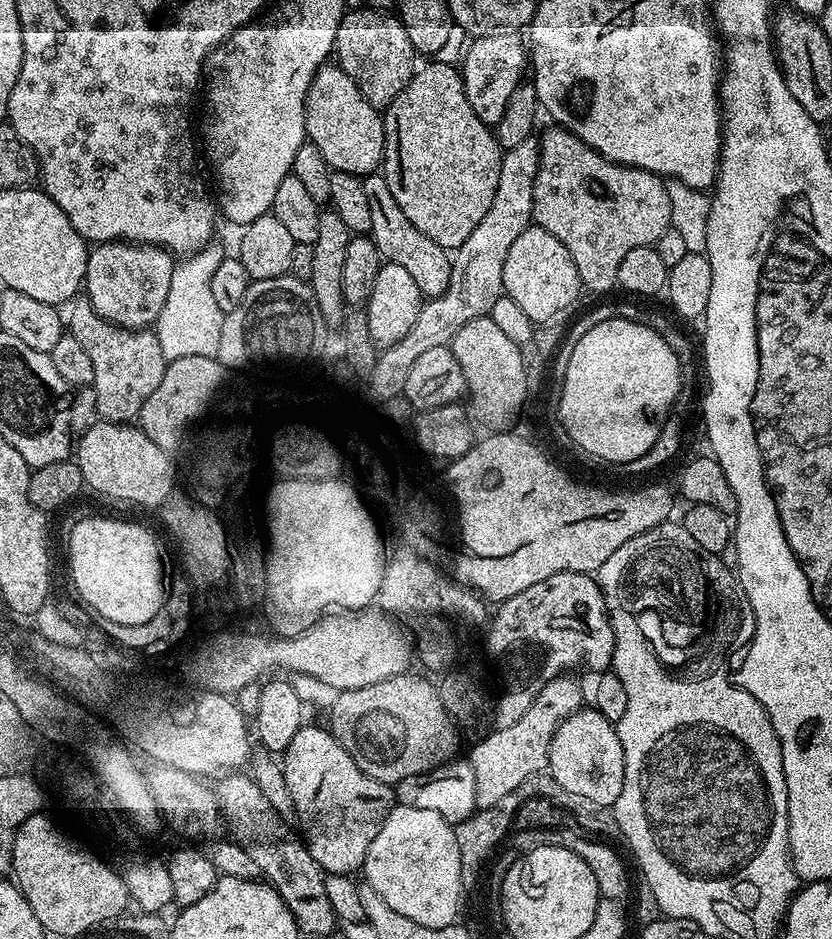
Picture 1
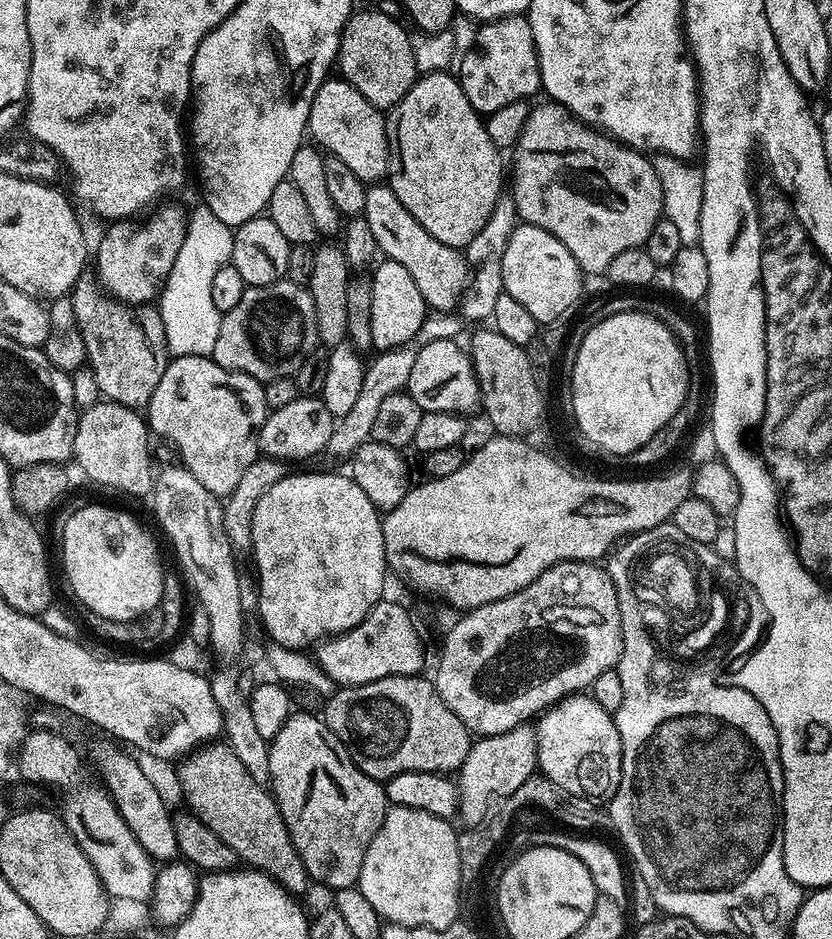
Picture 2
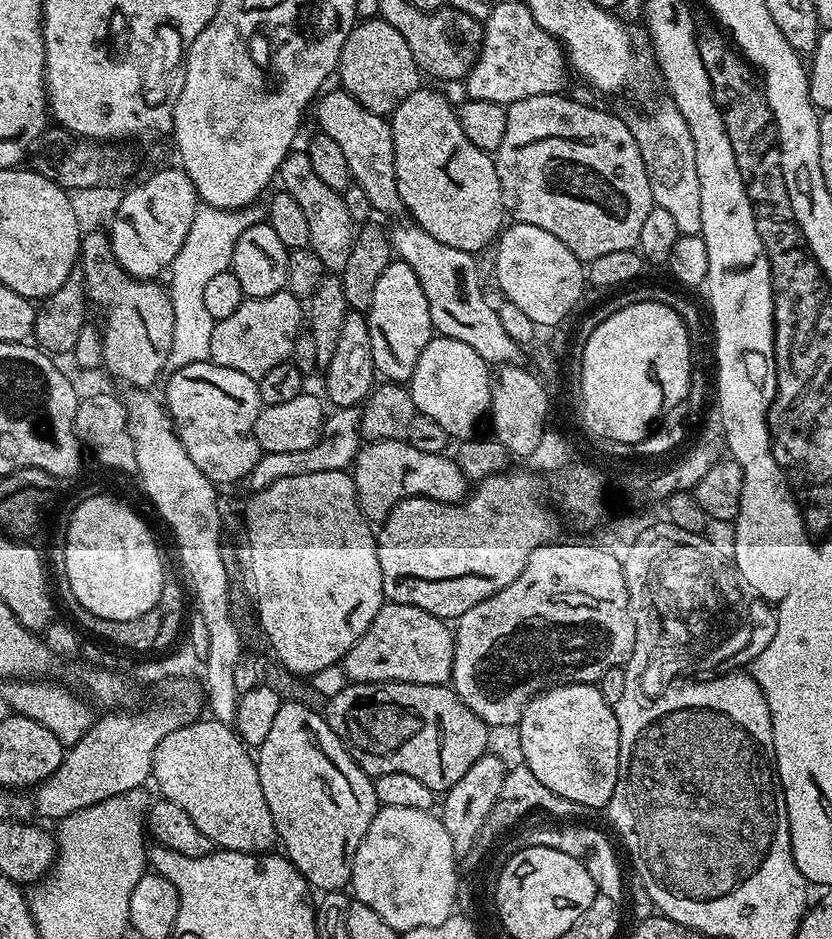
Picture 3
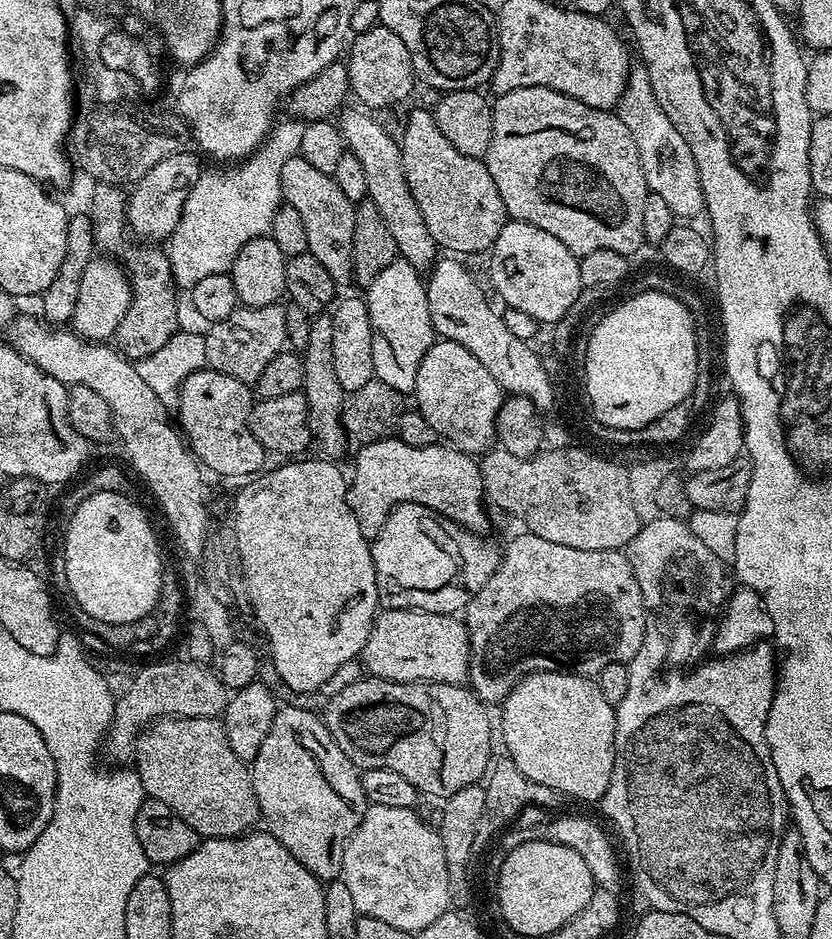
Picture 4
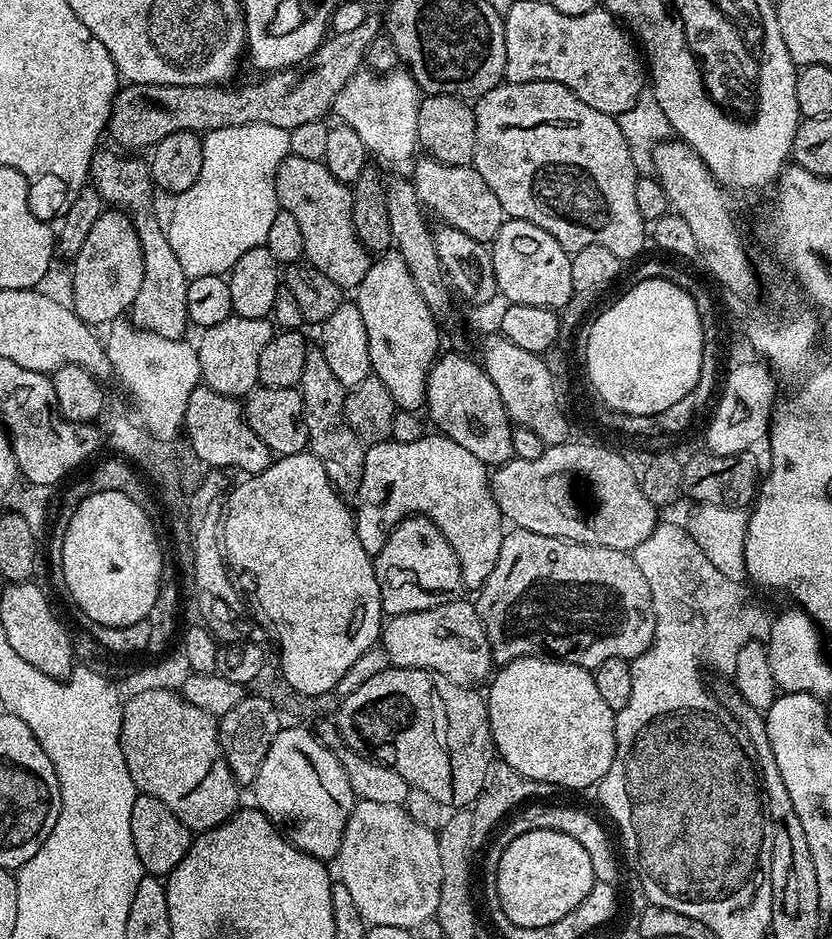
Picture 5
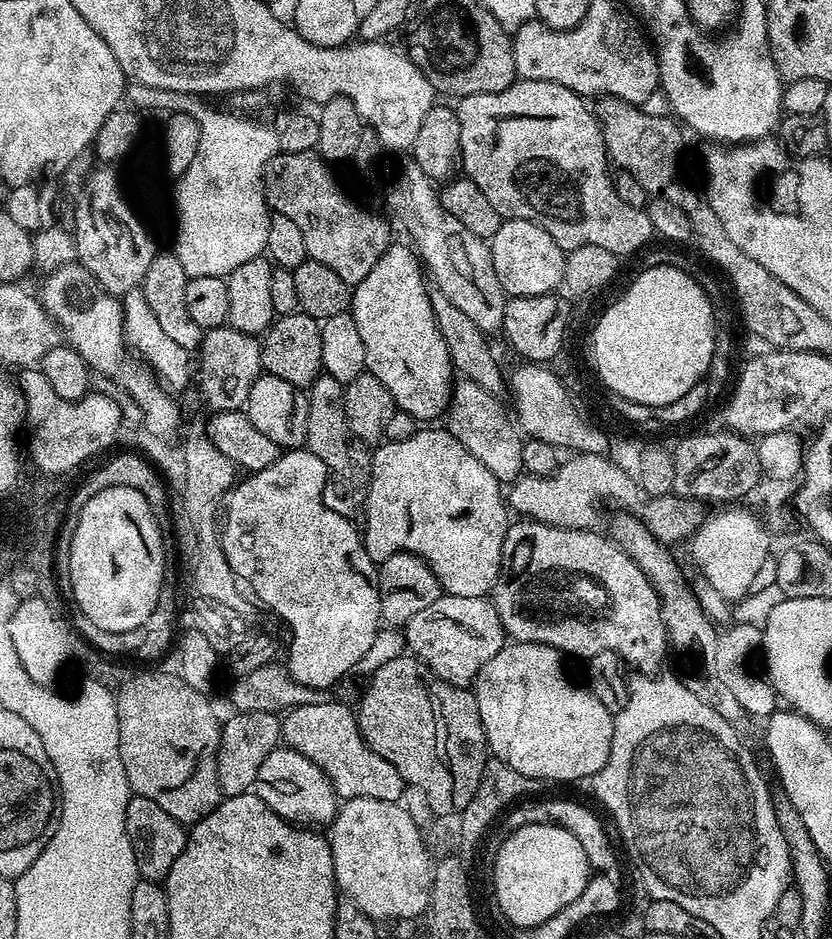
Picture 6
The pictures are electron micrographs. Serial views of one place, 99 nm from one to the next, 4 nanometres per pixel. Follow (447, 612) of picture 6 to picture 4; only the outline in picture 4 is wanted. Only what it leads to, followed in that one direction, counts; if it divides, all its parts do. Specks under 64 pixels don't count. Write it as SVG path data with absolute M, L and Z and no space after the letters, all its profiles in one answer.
M385 608L377 611L362 653L362 668L380 680L427 680L430 684L464 684L472 647L468 626L456 614L419 612L413 608Z

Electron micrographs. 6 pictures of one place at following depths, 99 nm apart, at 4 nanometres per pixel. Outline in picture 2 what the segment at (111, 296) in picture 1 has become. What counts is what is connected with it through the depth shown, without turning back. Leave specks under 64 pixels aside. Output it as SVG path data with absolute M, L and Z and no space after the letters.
M163 204L156 206L161 208L153 207L140 218L145 220L125 218L109 223L100 245L97 248L95 245L94 271L100 283L104 285L105 291L125 304L155 301L168 280L174 258L178 258L178 250L182 250L188 229L188 216L176 204Z

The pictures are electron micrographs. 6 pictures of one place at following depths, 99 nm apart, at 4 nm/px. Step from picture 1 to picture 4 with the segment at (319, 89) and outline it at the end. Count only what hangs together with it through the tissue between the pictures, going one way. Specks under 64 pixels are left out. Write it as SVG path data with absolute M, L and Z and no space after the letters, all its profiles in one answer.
M360 106L355 107L345 107L338 116L344 147L354 154L354 158L358 158L358 162L362 162L368 199L372 200L382 214L382 219L396 243L399 259L410 262L410 266L417 268L420 273L427 273L438 259L438 246L430 230L426 230L426 221L422 218L422 210L418 210L418 202L414 202L414 194L410 194L410 186L402 170L399 143L372 118L371 111Z

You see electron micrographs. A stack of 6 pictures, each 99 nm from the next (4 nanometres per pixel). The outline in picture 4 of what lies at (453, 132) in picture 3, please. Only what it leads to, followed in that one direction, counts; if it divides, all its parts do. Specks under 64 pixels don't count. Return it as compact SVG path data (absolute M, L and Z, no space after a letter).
M424 108L414 109L405 118L404 133L399 134L398 143L410 194L414 194L414 202L418 202L418 210L422 210L422 218L426 221L426 230L430 230L437 246L441 249L449 248L452 254L487 253L498 234L502 234L502 226L508 223L510 217L502 202L502 194L498 194L498 186L494 186L494 178L490 178L490 170L483 159L454 150L454 146L443 137L442 130L438 130L435 115Z

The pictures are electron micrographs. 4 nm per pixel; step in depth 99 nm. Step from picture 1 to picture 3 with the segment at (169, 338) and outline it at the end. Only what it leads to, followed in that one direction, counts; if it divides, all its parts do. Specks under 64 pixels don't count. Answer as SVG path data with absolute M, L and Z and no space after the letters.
M205 204L196 210L193 225L190 226L190 231L182 244L182 249L178 252L178 257L172 263L168 274L168 278L170 278L170 282L168 282L169 295L172 298L175 314L174 342L170 346L170 354L168 355L169 369L175 370L208 359L210 334L214 330L216 321L210 318L206 305L203 304L203 291L206 288L206 283L214 278L214 274L229 271L233 258L234 243L241 236L243 230L248 229L250 225L259 223L260 216L255 210L256 208L252 206L244 209L224 209L210 207Z

